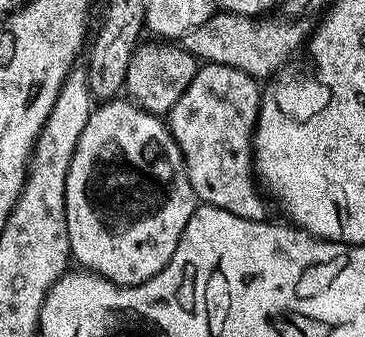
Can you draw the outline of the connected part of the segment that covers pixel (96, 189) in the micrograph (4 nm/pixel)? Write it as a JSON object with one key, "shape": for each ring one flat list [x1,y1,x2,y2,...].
{"shape":[[117,98,93,107,90,118,86,122,86,130,82,130,82,138,78,138,78,150,74,150,74,158,70,162,70,170,66,174,66,222,70,238,71,259,76,260,81,269,95,272,97,276,106,278,121,288,133,288,136,284,145,284,154,278,170,262,182,234,186,230,186,222,194,214,198,206,194,186,190,186,190,174,186,170,186,162,182,158,182,150,178,150,178,142,170,134,167,123,157,113,147,112,127,98]]}

